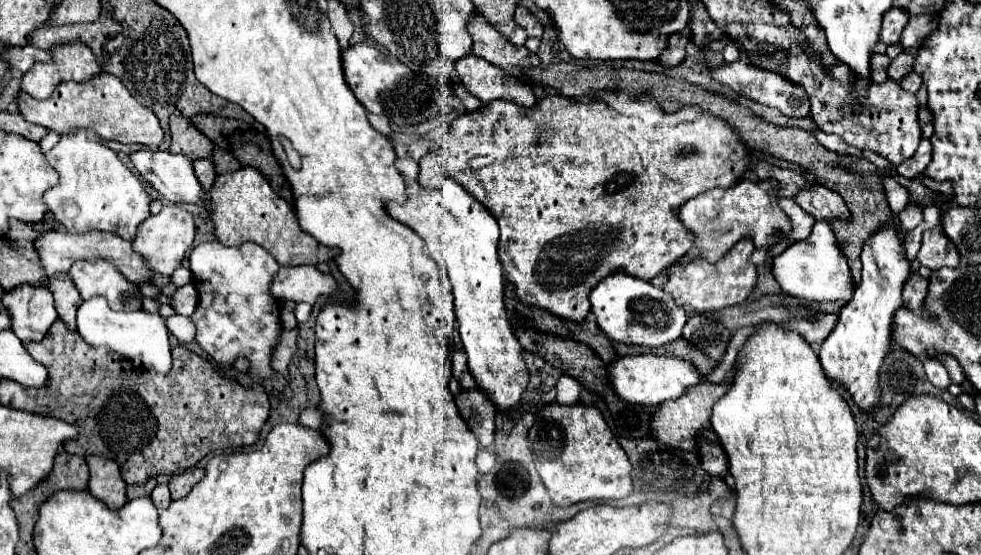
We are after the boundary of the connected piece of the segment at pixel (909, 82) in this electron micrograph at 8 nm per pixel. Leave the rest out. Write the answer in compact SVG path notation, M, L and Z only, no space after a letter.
M912 72L912 74L908 74L908 78L904 78L904 82L900 82L900 86L902 86L904 90L916 94L918 88L922 86L922 78L920 78L916 72Z

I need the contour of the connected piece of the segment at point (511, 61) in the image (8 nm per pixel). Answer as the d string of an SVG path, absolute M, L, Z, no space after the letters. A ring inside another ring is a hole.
M476 14L472 22L468 22L468 32L474 40L474 54L500 66L502 70L508 70L512 76L520 78L522 68L540 64L540 58L534 52L530 52L526 46L518 48L508 42L488 20L484 20L482 14Z

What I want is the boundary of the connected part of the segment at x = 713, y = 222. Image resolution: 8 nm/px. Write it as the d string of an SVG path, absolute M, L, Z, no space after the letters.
M742 180L732 188L712 188L692 198L678 210L678 216L696 234L696 246L702 248L700 258L718 262L740 238L752 238L756 248L772 248L788 240L792 222L778 204L778 192L780 186L774 186L770 180Z

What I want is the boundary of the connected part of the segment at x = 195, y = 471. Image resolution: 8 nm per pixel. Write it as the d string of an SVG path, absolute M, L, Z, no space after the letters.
M192 468L192 470L186 470L186 472L182 472L182 474L172 476L170 482L168 482L172 500L184 498L184 496L192 490L192 486L202 480L202 476L204 476L204 468Z

